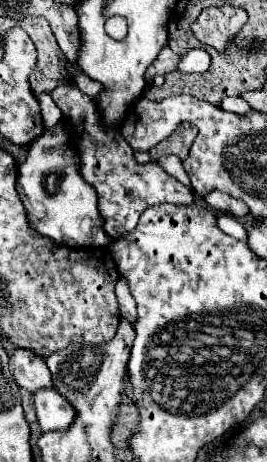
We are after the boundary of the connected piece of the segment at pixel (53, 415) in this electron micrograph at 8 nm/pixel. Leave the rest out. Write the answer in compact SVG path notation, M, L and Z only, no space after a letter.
M54 388L38 390L34 394L34 410L42 432L68 430L68 426L72 426L72 422L76 420L74 406L68 404L68 400Z

